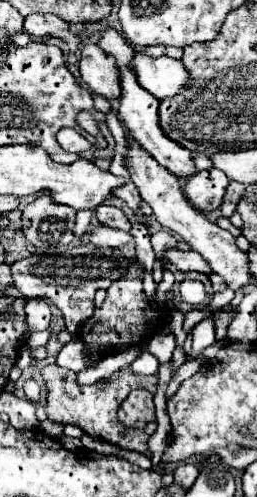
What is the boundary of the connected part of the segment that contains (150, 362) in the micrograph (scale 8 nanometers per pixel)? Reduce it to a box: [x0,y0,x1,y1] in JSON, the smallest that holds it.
[130,353,158,375]

